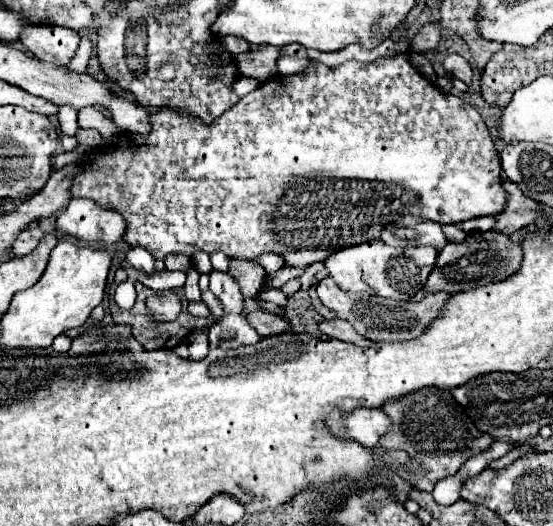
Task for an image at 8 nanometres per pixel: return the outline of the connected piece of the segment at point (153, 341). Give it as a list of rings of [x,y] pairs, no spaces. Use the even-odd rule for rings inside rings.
[[[135,282],[135,288],[137,288],[137,302],[135,302],[135,306],[133,306],[131,310],[121,310],[113,300],[109,300],[109,304],[111,304],[111,316],[113,316],[113,320],[115,320],[117,324],[127,324],[127,326],[131,326],[135,340],[141,342],[141,346],[143,346],[145,350],[175,348],[175,346],[181,344],[191,332],[201,330],[201,328],[207,328],[207,326],[213,326],[213,324],[217,322],[213,316],[207,316],[207,318],[195,318],[195,316],[191,316],[187,310],[183,310],[175,322],[153,322],[153,320],[149,318],[149,310],[147,310],[147,306],[145,306],[145,298],[151,296],[153,290],[149,290],[149,288],[143,286],[141,282]]]

